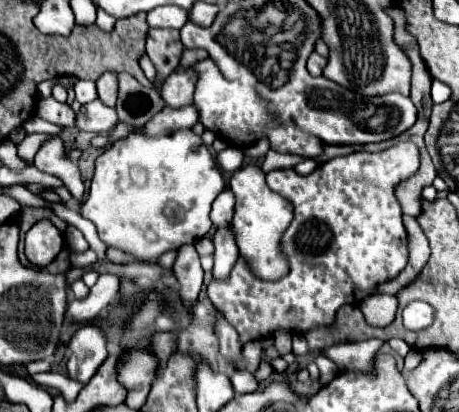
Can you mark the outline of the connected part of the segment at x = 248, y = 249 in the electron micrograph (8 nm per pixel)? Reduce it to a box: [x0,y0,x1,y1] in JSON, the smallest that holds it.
[230,163,292,279]

